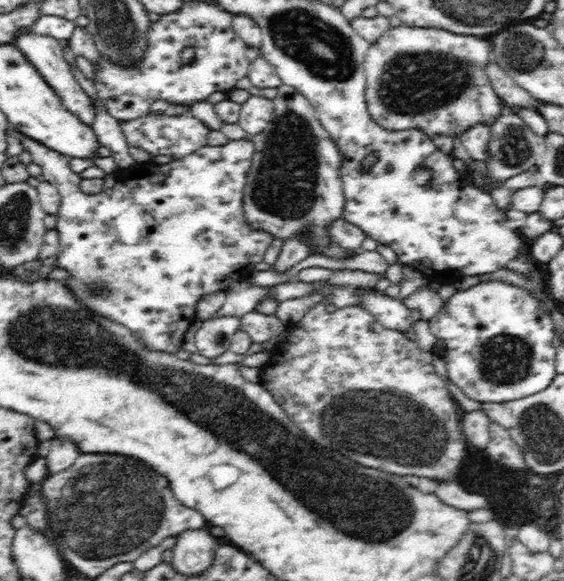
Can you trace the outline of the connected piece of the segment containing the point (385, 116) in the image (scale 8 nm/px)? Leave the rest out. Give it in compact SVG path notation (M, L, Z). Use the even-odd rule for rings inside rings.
M402 24L389 27L365 53L365 99L371 117L387 131L419 129L429 137L447 134L461 135L474 125L492 124L505 113L502 99L495 93L487 77L486 65L492 61L492 45L489 39L477 39L471 35L451 33L447 29L413 27Z

